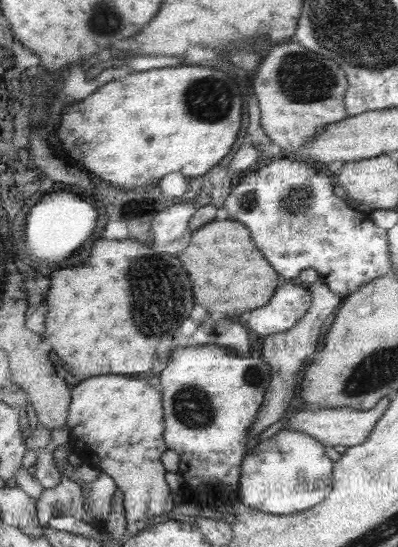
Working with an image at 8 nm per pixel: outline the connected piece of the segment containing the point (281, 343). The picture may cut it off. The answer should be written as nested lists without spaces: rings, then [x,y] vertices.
[[[323,280],[310,284],[309,289],[313,297],[313,307],[307,312],[307,315],[297,324],[297,327],[289,332],[275,333],[275,335],[264,336],[261,356],[271,367],[271,382],[264,404],[262,405],[259,416],[252,429],[249,430],[249,439],[263,433],[277,421],[285,417],[285,411],[291,408],[291,403],[295,399],[297,383],[299,383],[299,373],[303,363],[307,359],[313,358],[317,351],[319,337],[323,333],[323,325],[330,323],[331,318],[337,312],[341,304],[344,303],[344,297],[333,294],[333,290],[327,286]]]

